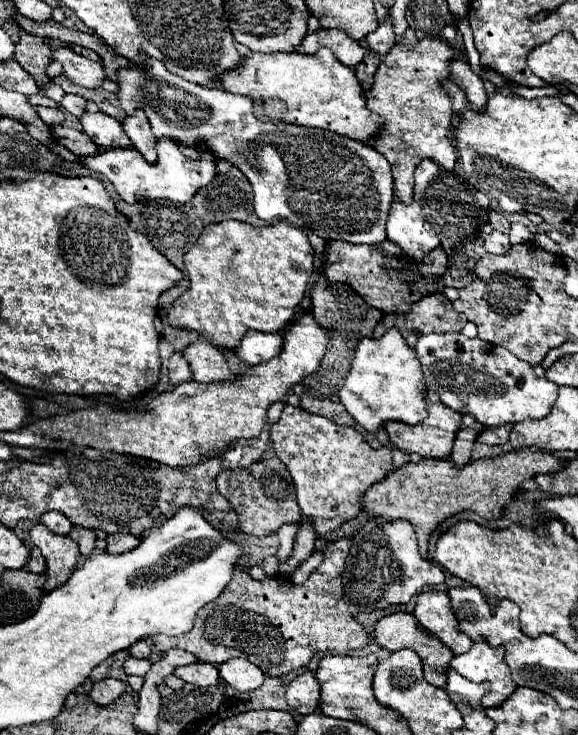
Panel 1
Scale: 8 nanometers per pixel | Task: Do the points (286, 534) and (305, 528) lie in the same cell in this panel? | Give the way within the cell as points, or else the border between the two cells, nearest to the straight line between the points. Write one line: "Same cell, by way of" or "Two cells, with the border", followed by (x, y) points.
Two cells, with the border (281, 563), (289, 560), (291, 554), (293, 553), (294, 541), (297, 533), (296, 524)

